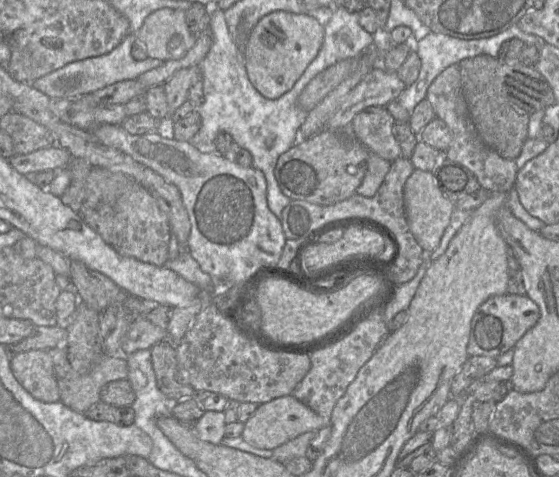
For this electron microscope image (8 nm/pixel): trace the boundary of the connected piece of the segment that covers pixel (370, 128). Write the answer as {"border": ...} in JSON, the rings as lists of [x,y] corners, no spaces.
{"border":[[[372,106],[354,117],[351,134],[369,152],[392,163],[402,156],[402,149],[394,135],[395,123],[386,107]]]}

